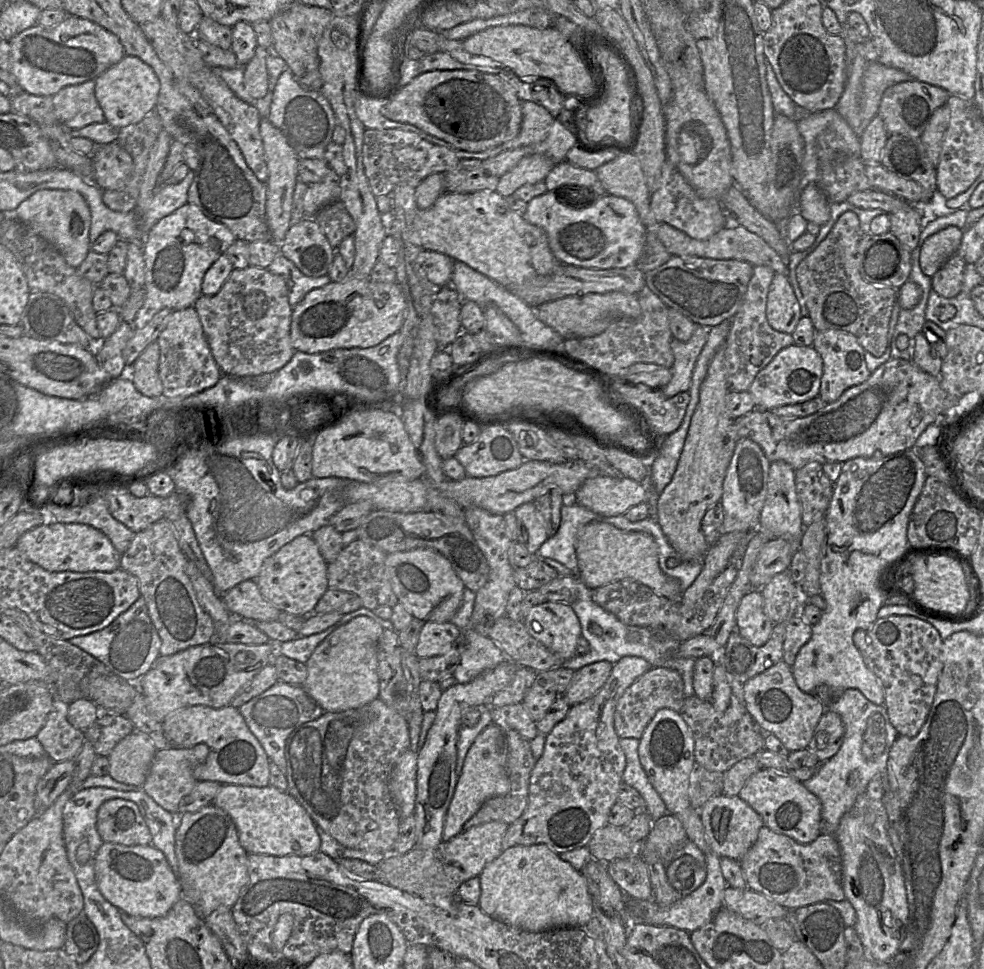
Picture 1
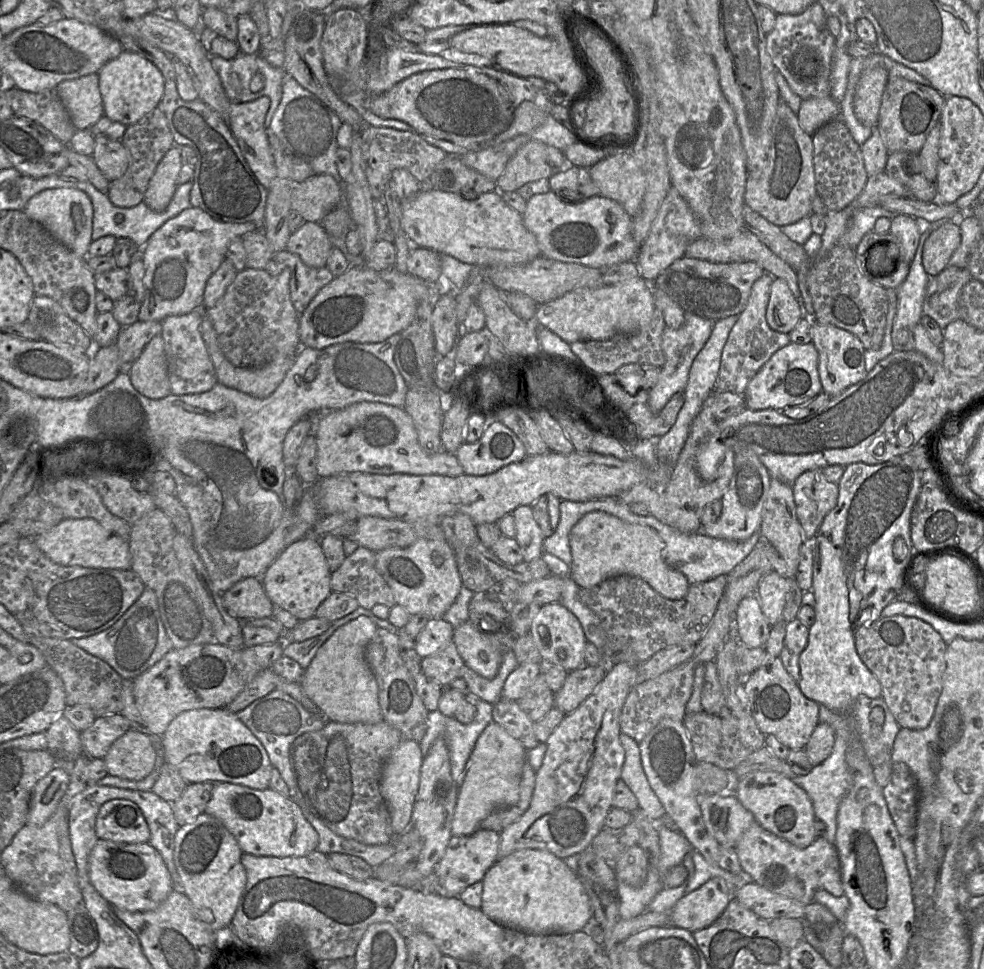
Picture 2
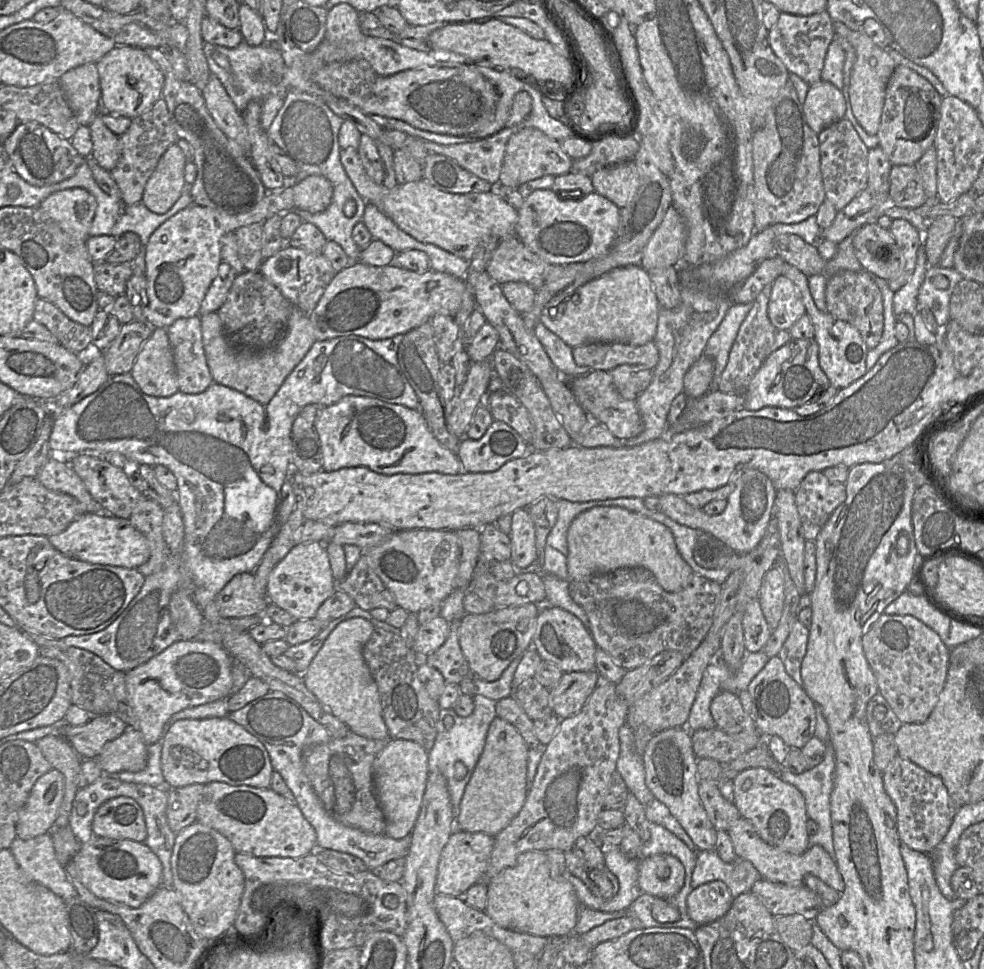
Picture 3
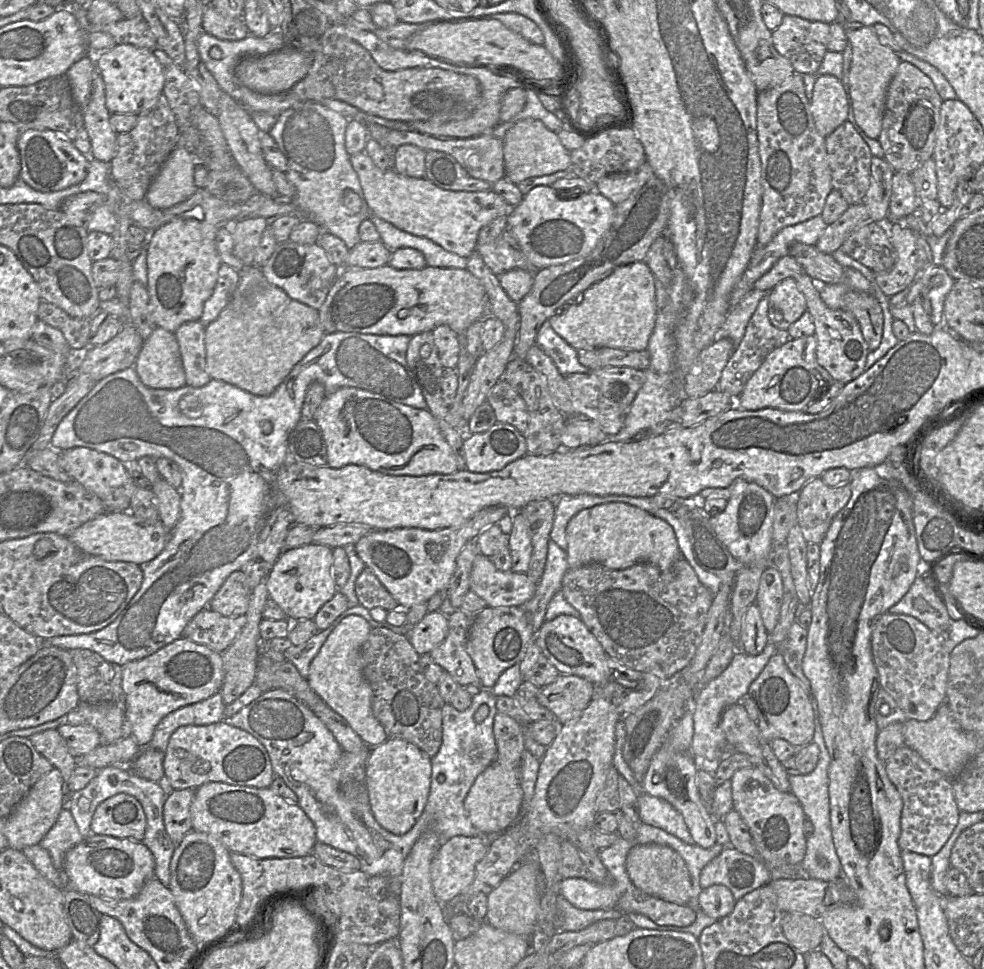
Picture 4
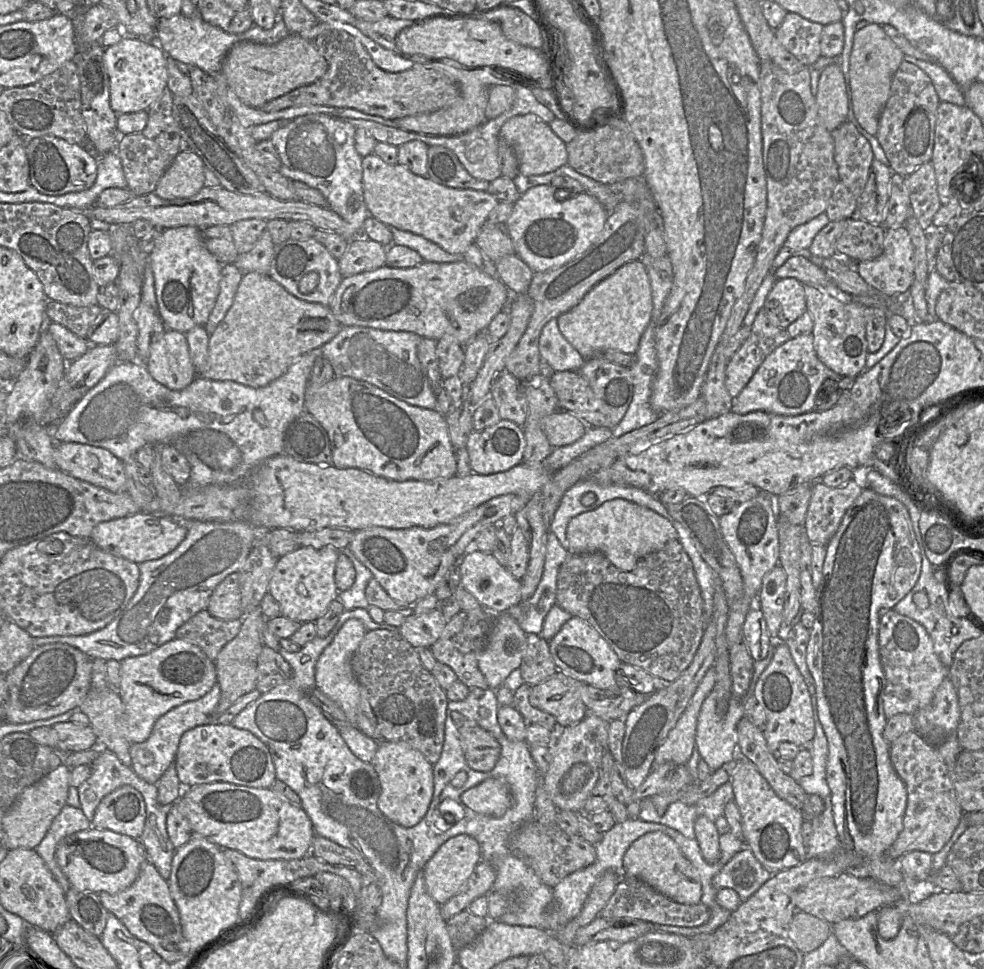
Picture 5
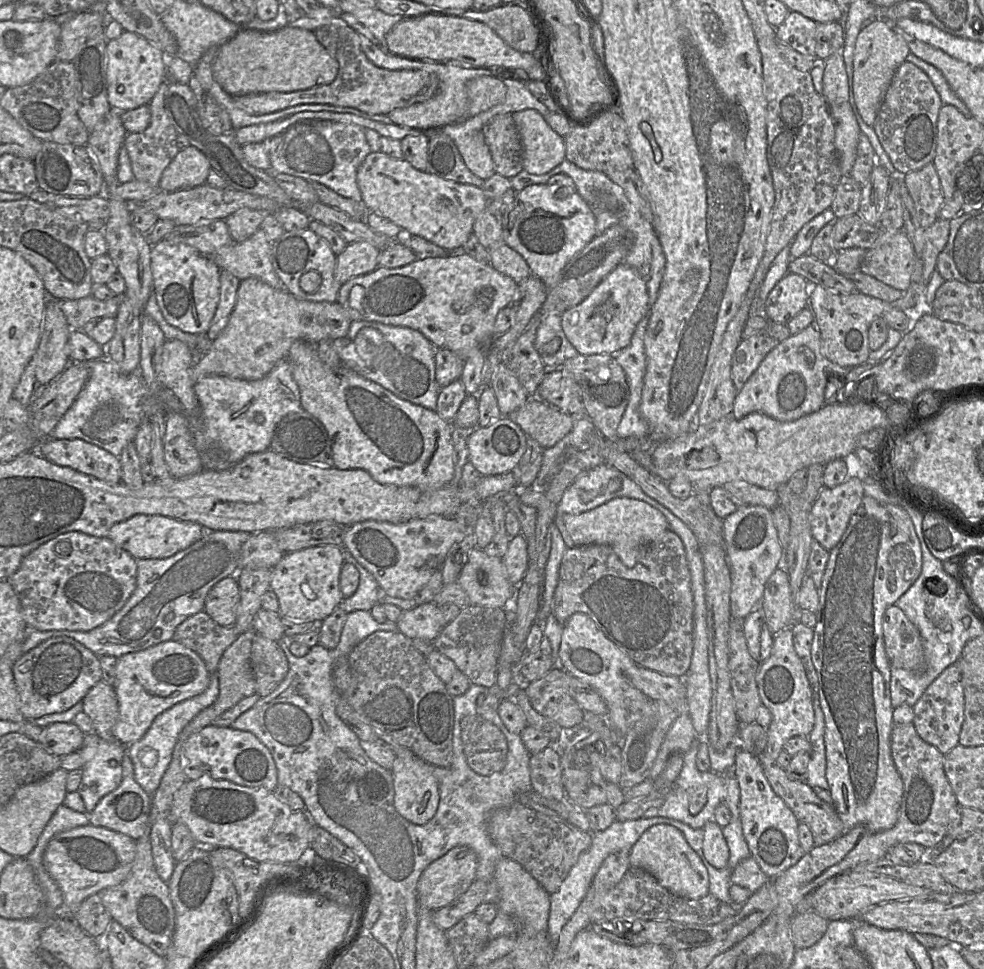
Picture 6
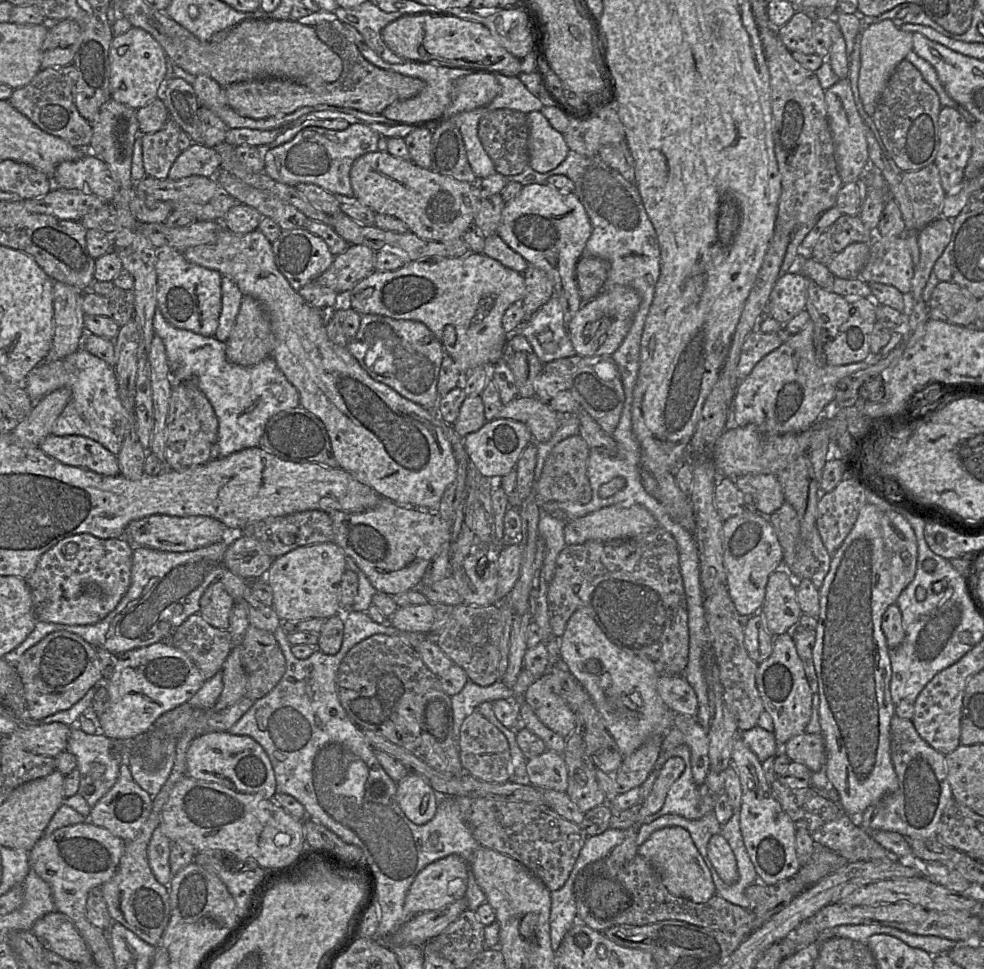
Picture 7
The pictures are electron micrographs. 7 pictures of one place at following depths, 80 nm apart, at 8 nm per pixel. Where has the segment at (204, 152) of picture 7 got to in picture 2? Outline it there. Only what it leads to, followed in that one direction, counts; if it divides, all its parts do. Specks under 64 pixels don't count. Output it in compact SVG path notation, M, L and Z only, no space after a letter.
M173 145L157 165L145 191L143 201L150 209L163 212L168 207L178 186L182 165L181 151Z

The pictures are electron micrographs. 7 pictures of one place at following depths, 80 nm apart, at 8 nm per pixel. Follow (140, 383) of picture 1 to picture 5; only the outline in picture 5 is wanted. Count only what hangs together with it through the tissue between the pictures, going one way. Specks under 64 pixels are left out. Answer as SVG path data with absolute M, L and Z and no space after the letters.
M165 330L161 338L151 345L144 365L153 379L171 390L186 388L196 377L185 334L175 330Z

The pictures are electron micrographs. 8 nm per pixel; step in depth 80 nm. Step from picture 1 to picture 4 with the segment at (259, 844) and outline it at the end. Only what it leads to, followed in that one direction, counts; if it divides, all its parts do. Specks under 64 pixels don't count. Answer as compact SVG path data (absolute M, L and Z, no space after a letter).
M209 782L195 789L191 805L192 828L217 839L230 852L254 858L295 858L312 854L317 842L316 828L298 803L291 803L268 788L237 786L223 782Z

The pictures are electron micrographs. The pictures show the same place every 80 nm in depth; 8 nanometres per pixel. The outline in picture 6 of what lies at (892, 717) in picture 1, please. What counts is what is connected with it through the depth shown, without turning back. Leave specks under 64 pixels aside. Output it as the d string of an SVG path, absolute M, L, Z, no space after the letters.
M896 605L883 615L883 639L891 668L902 668L916 673L926 670L922 638L918 628Z

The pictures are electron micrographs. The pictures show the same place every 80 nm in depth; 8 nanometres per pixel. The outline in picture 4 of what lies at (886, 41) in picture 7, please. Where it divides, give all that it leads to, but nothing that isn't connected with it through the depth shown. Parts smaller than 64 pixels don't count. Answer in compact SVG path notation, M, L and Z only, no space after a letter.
M873 26L845 29L845 34L852 47L849 89L854 118L867 136L877 139L882 128L888 86L901 60L895 51L880 43Z

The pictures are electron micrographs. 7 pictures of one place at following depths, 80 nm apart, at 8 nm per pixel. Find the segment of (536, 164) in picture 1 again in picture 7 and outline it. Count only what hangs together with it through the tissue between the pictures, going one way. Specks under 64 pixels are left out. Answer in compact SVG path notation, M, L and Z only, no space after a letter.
M541 111L527 114L529 125L529 164L539 173L558 167L566 158L569 147L563 133L554 129Z

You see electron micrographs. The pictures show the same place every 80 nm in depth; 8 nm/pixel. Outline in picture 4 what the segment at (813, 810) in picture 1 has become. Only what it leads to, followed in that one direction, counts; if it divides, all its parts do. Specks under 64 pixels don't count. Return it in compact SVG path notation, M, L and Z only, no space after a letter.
M756 767L739 769L732 777L734 809L747 824L763 862L785 862L800 865L807 850L804 822L807 819L798 798L792 792L781 792Z

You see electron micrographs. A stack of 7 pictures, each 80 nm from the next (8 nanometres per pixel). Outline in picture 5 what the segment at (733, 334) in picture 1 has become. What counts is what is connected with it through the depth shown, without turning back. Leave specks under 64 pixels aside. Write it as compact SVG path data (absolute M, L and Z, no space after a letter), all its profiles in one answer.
M764 307L760 309L750 335L727 364L725 387L730 396L736 398L765 358L789 339L787 329L771 324Z

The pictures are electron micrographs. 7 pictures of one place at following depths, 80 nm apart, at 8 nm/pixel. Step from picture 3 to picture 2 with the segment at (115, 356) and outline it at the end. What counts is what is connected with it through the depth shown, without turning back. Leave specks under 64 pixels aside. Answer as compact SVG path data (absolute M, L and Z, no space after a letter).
M136 321L123 327L116 339L119 351L119 372L129 373L145 346L157 334L161 334L161 321Z

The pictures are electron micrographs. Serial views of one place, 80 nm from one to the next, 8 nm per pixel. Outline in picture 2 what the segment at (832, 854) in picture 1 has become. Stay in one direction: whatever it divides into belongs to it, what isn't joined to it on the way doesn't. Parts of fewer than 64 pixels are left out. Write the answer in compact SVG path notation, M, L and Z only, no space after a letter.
M754 822L742 835L735 846L735 850L745 875L751 881L771 892L795 899L805 905L814 902L814 894L819 889L826 890L836 897L841 897L844 894L837 849L834 844L823 836L817 836L810 846L800 848L764 829L759 823Z

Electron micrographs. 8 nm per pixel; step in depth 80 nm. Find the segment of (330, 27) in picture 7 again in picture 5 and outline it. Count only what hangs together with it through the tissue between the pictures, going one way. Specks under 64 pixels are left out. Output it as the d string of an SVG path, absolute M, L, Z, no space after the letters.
M340 28L325 29L313 42L327 61L326 73L311 84L266 102L260 109L276 112L303 105L348 107L388 120L397 120L438 111L458 99L459 82L447 72L416 63L401 72L386 72L372 61L357 38Z

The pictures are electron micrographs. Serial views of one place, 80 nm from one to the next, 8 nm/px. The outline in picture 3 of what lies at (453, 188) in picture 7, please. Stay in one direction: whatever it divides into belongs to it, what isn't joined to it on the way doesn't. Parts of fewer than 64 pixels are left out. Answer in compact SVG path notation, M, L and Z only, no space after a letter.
M341 149L340 161L361 198L375 205L402 231L419 242L433 244L470 261L484 236L494 235L499 239L516 236L518 210L504 201L495 188L483 193L453 194L441 191L421 179L406 184L397 184L389 189L370 179L356 149Z

